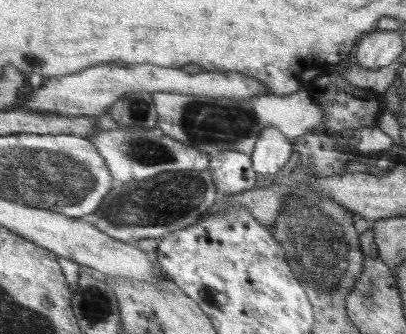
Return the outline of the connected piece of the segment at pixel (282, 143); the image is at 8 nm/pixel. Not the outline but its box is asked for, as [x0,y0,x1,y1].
[251,127,294,173]

